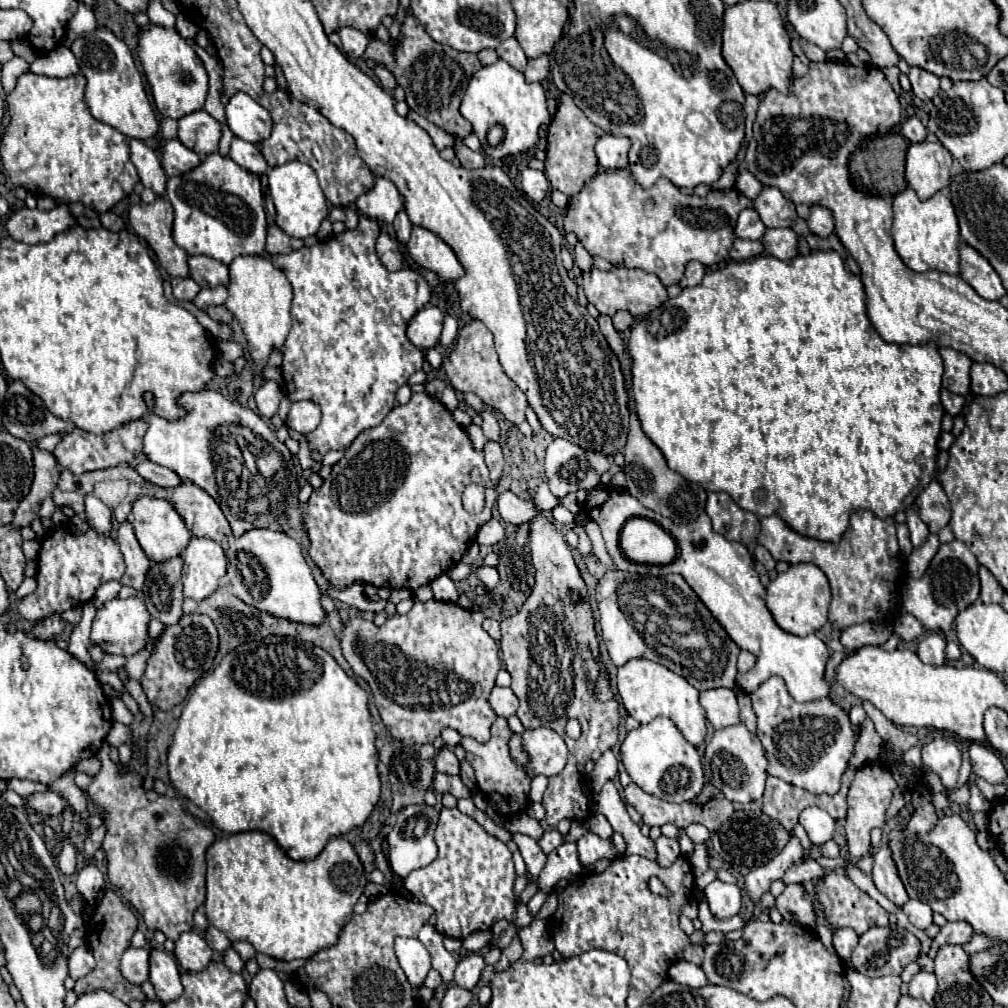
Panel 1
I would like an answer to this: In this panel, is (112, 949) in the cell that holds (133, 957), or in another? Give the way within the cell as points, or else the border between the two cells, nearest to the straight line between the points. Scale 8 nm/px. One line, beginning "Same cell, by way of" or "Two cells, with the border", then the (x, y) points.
Two cells, with the border (131, 947), (129, 947), (122, 954), (120, 960), (120, 972), (122, 973), (122, 976), (129, 982), (129, 985), (141, 986)

